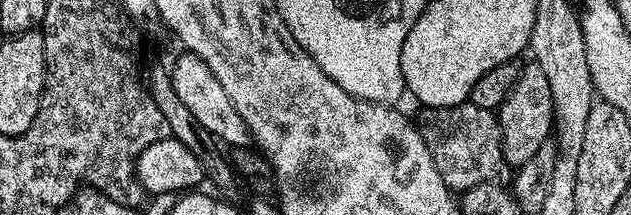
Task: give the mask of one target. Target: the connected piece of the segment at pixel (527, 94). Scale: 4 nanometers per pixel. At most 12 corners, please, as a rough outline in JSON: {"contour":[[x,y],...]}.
{"contour":[[540,66],[523,67],[497,109],[507,164],[528,162],[554,127]]}

